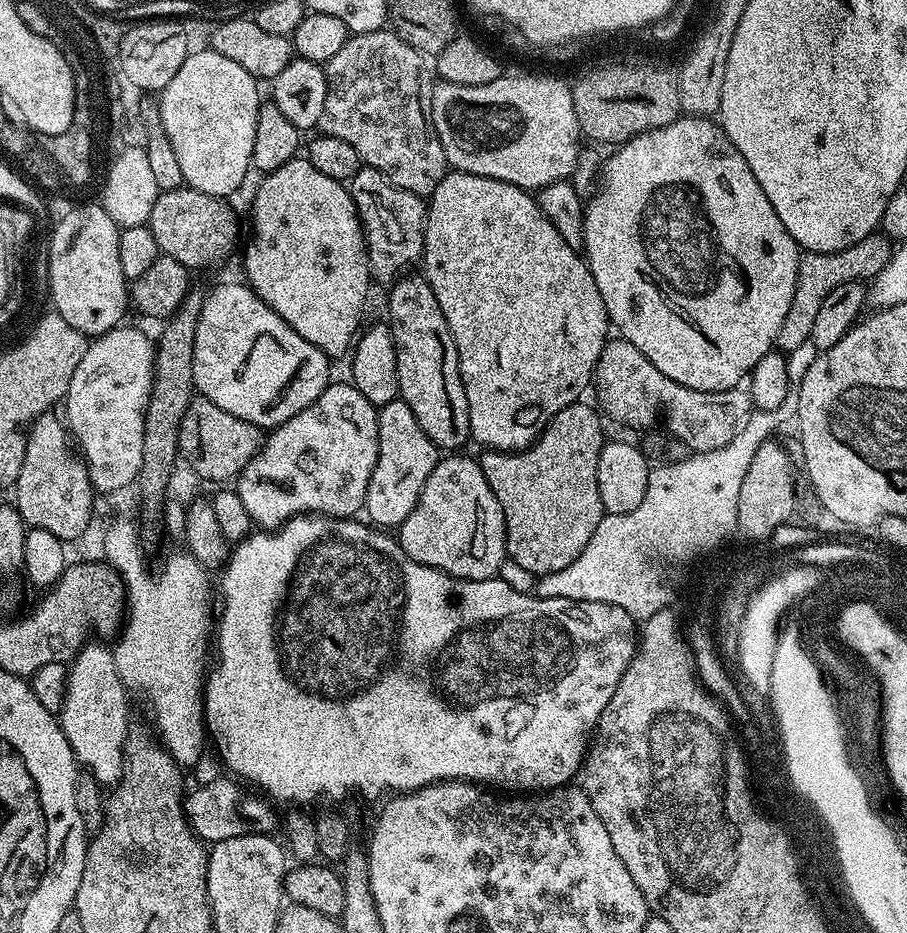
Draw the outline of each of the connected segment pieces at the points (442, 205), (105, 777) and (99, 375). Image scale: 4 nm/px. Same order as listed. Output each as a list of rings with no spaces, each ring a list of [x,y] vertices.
[[[449,170],[445,172],[442,182],[438,182],[426,207],[428,218],[424,221],[422,275],[428,281],[430,290],[434,290],[434,298],[438,298],[442,314],[446,314],[446,326],[450,326],[450,334],[458,350],[460,377],[464,383],[468,403],[471,439],[477,440],[484,450],[521,452],[539,438],[546,425],[562,409],[577,403],[583,397],[580,395],[593,383],[596,363],[610,339],[610,321],[606,306],[602,302],[602,294],[598,294],[598,286],[594,286],[594,274],[590,274],[587,260],[577,249],[570,247],[566,238],[562,238],[562,234],[558,234],[558,230],[544,217],[539,199],[531,191],[514,186],[510,182]]]
[[[85,643],[67,665],[68,681],[64,701],[58,713],[63,730],[77,765],[87,770],[101,786],[114,786],[124,772],[124,740],[128,737],[129,693],[118,678],[112,648],[107,643]]]
[[[124,327],[111,328],[89,343],[86,354],[82,354],[82,362],[78,362],[78,370],[74,370],[74,378],[70,378],[68,394],[62,401],[62,408],[68,411],[67,431],[74,444],[76,442],[80,447],[79,455],[88,469],[88,477],[97,493],[120,492],[131,484],[133,487],[142,466],[142,438],[156,369],[156,346],[153,337],[148,337],[142,329]]]

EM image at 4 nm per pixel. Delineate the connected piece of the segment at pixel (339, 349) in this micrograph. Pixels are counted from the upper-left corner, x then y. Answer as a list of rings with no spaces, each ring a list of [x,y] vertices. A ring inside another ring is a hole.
[[[297,158],[278,166],[278,170],[267,173],[264,180],[256,188],[256,197],[252,200],[252,241],[244,248],[244,276],[248,287],[254,289],[258,298],[266,302],[282,319],[289,324],[295,332],[302,334],[306,342],[318,346],[325,356],[349,355],[354,344],[354,337],[361,331],[360,319],[364,316],[364,303],[368,300],[368,284],[370,285],[370,273],[368,270],[368,248],[364,244],[364,228],[360,224],[360,216],[356,213],[356,207],[352,201],[352,193],[341,181],[334,178],[326,178],[322,170],[314,170],[314,166],[307,158]]]

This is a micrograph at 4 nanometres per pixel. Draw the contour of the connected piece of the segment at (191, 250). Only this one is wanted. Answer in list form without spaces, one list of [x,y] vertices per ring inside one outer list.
[[[187,186],[172,189],[169,192],[161,191],[153,202],[153,210],[150,211],[147,226],[154,234],[161,253],[174,258],[174,262],[182,262],[182,266],[186,266],[190,270],[212,268],[215,264],[222,263],[235,250],[236,239],[240,236],[240,224],[236,221],[236,216],[232,213],[228,202],[210,194],[202,194]]]

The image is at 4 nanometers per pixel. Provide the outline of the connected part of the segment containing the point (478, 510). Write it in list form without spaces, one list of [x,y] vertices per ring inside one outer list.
[[[448,454],[445,460],[444,457],[437,459],[414,510],[410,510],[408,517],[398,526],[398,539],[409,558],[422,566],[437,568],[460,580],[490,580],[499,573],[506,558],[504,511],[490,482],[486,482],[486,474],[482,474],[479,459],[471,460],[460,455],[464,454]]]

